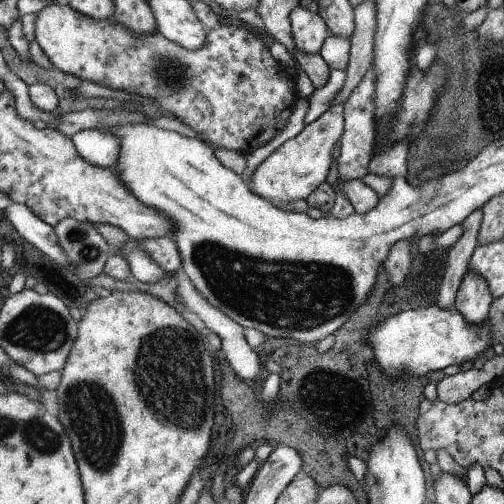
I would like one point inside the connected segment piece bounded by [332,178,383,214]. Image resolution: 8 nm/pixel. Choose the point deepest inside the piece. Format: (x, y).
(363, 198)

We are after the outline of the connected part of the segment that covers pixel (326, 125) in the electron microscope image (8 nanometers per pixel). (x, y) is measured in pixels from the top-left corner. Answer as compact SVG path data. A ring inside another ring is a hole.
M336 104L322 116L307 124L291 140L284 142L262 164L254 166L250 176L251 191L276 204L306 200L320 184L332 179L334 171L334 150L343 136L345 127L344 104Z

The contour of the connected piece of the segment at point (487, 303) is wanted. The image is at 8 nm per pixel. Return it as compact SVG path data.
M466 270L456 295L455 308L472 320L472 324L480 324L488 320L493 300L486 280L478 272Z

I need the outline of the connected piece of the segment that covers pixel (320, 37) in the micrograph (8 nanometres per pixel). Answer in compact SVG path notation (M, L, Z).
M298 4L290 14L293 42L298 52L302 54L316 54L320 52L329 28L322 20L319 12L312 12L308 8Z

